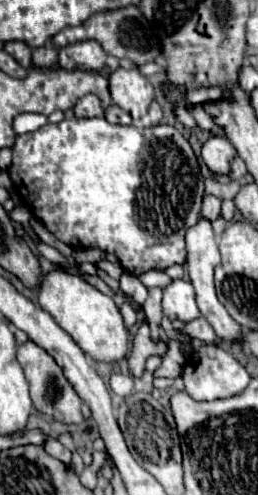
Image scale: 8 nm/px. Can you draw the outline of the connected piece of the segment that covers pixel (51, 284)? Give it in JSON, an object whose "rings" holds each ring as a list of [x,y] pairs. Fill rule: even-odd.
{"rings":[[[63,270],[49,272],[39,290],[39,304],[91,360],[117,362],[129,356],[129,332],[119,308],[109,296],[83,282],[79,276],[71,276]]]}

